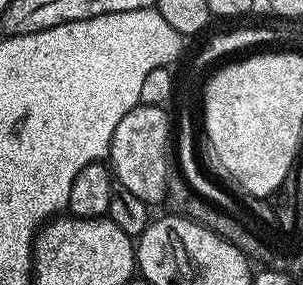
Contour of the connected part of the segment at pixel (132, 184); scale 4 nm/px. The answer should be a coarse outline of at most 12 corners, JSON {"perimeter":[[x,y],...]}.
{"perimeter":[[137,105],[111,135],[120,188],[150,207],[171,172],[169,117]]}

